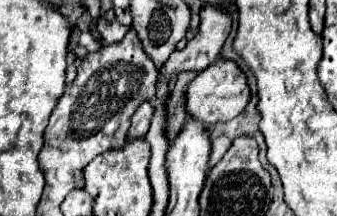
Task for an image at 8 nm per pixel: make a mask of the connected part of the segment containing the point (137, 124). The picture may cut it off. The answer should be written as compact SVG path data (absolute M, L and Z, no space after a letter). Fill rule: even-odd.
M142 102L142 106L138 106L138 110L132 116L132 126L128 130L128 140L146 136L148 128L150 128L152 114L154 114L154 106L150 102Z

